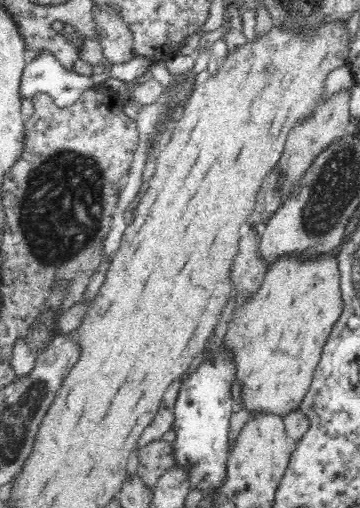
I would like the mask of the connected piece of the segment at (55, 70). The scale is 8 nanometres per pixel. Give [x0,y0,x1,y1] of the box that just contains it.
[20,54,97,105]

